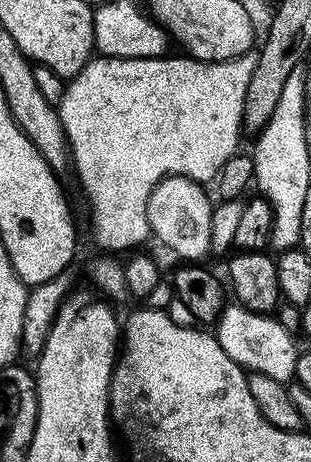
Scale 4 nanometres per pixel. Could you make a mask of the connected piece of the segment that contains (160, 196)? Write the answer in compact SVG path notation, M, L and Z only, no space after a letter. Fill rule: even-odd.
M170 175L155 185L150 191L146 212L150 234L159 239L170 251L175 251L182 261L202 261L211 254L212 199L206 196L201 182L183 175Z

